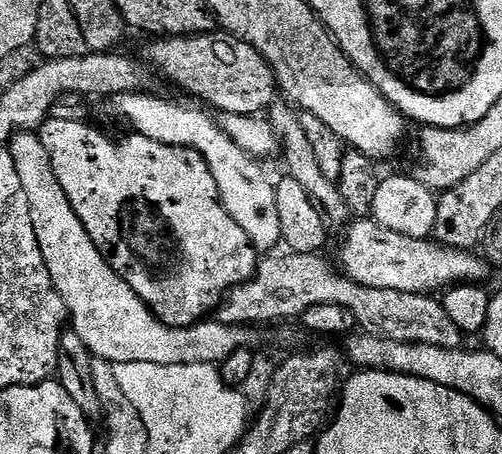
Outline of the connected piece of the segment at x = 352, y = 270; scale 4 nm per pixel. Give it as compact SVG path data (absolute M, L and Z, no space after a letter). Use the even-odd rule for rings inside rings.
M372 220L358 221L361 221L358 225L350 224L344 234L346 237L341 245L341 265L339 264L340 272L354 285L365 285L369 289L437 295L462 283L479 283L475 281L481 281L485 277L485 261L480 256L472 257L475 256L472 252L457 252L428 240L412 241L398 236L397 233L386 233Z

